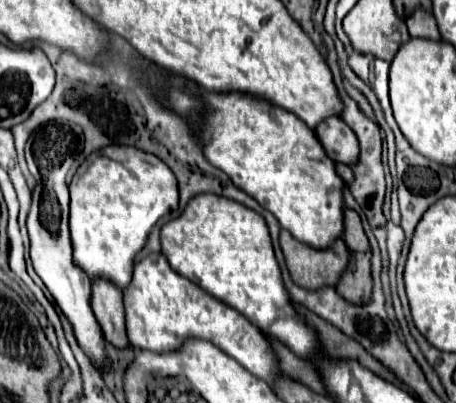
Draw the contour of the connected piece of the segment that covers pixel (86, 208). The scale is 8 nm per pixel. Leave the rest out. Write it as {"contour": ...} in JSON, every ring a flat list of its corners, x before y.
{"contour":[[107,145,99,151,93,151,77,169,69,183,71,191,71,241,73,241,73,257,79,267,87,271,91,279,105,277,113,281,119,289,125,289,131,281,133,259,143,249,151,227,167,213,175,211,179,205,177,179,171,169,155,155,147,155,135,147,119,147]]}

